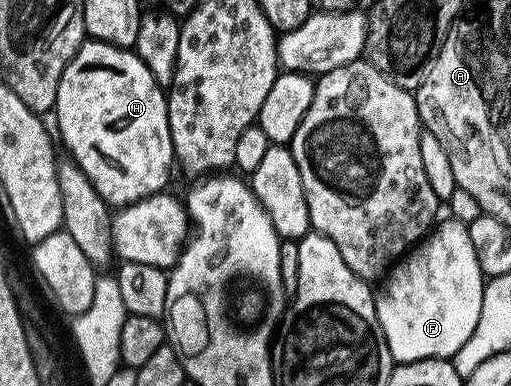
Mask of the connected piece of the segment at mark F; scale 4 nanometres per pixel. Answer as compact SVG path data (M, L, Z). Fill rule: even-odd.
M451 217L445 221L439 221L423 241L399 258L385 275L381 283L383 286L377 287L374 300L376 316L395 363L419 362L425 358L453 359L464 340L472 336L476 320L480 320L484 275L476 260L476 248L472 248L472 240L468 236L468 225Z

